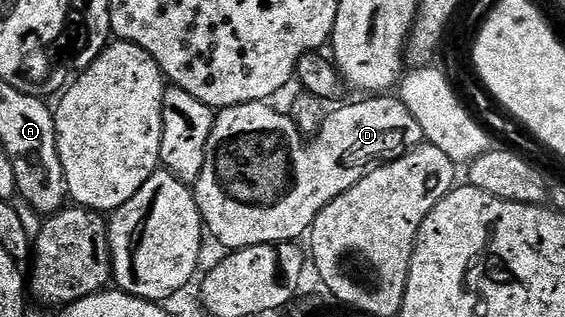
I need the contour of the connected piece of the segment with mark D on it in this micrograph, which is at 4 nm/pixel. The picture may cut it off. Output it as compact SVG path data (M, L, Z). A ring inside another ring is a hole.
M364 96L361 102L340 106L325 117L320 131L306 141L287 113L279 114L268 102L231 106L216 114L216 123L206 144L202 176L194 184L196 203L207 233L231 252L251 246L274 246L277 242L296 242L311 231L314 220L342 192L354 188L371 170L398 160L424 142L418 120L396 96Z

